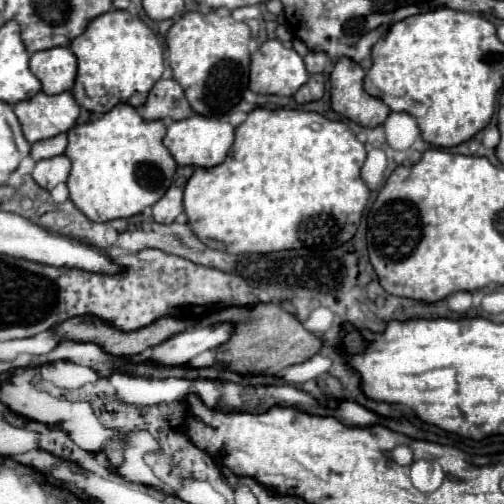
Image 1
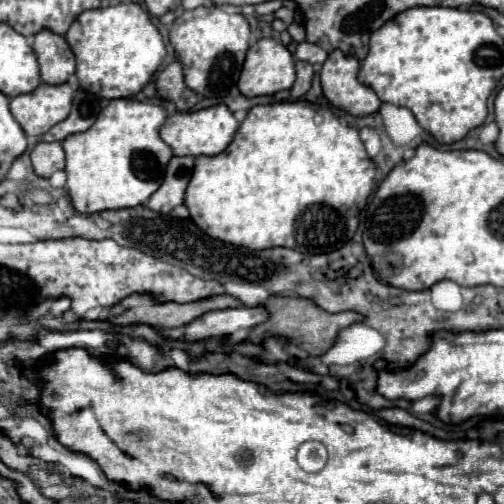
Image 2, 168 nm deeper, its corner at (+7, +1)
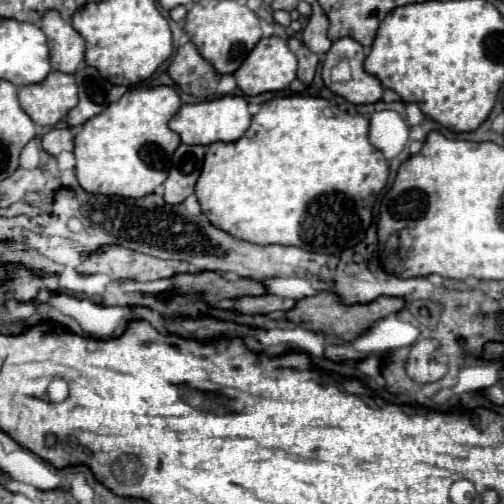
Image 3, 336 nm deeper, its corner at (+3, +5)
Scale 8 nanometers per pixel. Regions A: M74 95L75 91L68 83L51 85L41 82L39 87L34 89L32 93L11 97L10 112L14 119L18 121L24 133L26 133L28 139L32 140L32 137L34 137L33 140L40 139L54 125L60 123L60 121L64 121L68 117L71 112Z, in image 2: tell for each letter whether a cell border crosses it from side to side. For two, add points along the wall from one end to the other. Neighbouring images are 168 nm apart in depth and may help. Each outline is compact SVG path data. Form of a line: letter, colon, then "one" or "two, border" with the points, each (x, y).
A: one

